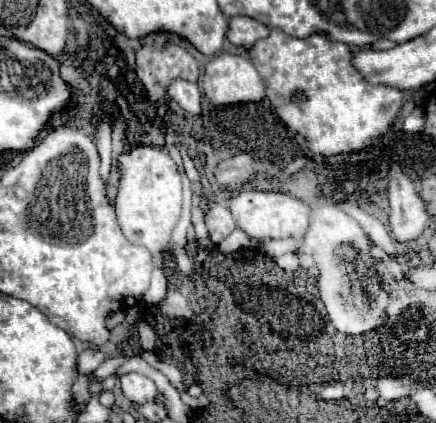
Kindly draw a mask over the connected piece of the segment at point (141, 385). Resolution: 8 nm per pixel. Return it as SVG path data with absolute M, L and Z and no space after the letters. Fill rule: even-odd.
M124 374L120 378L122 382L122 392L124 396L130 400L130 402L136 402L136 404L144 404L144 402L152 402L158 394L158 386L148 378L148 376L142 376L142 374Z

